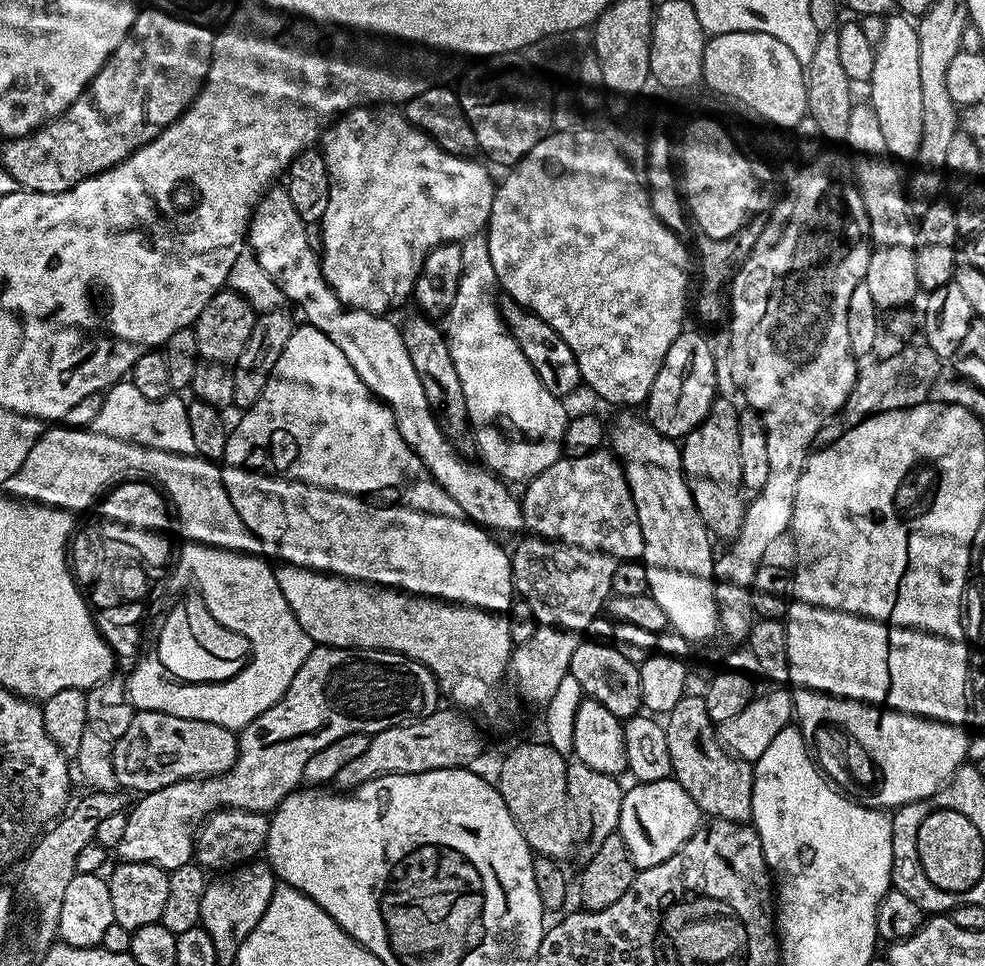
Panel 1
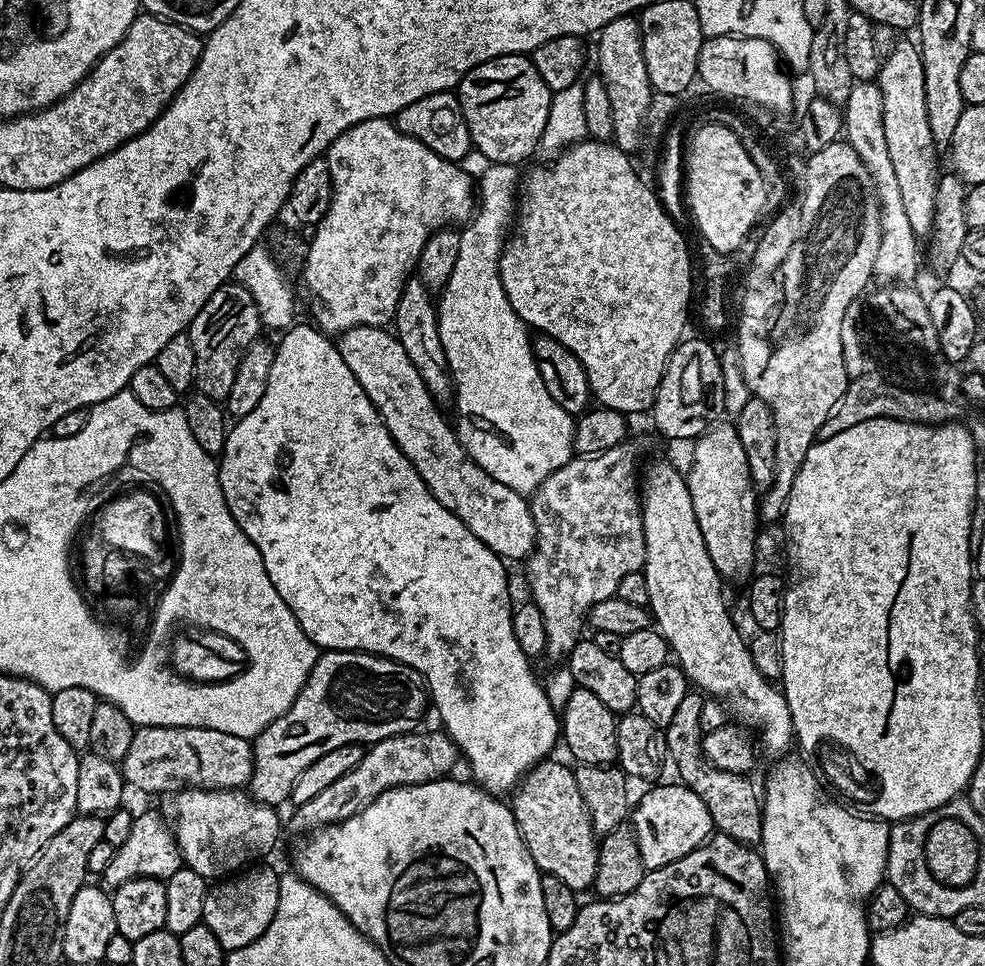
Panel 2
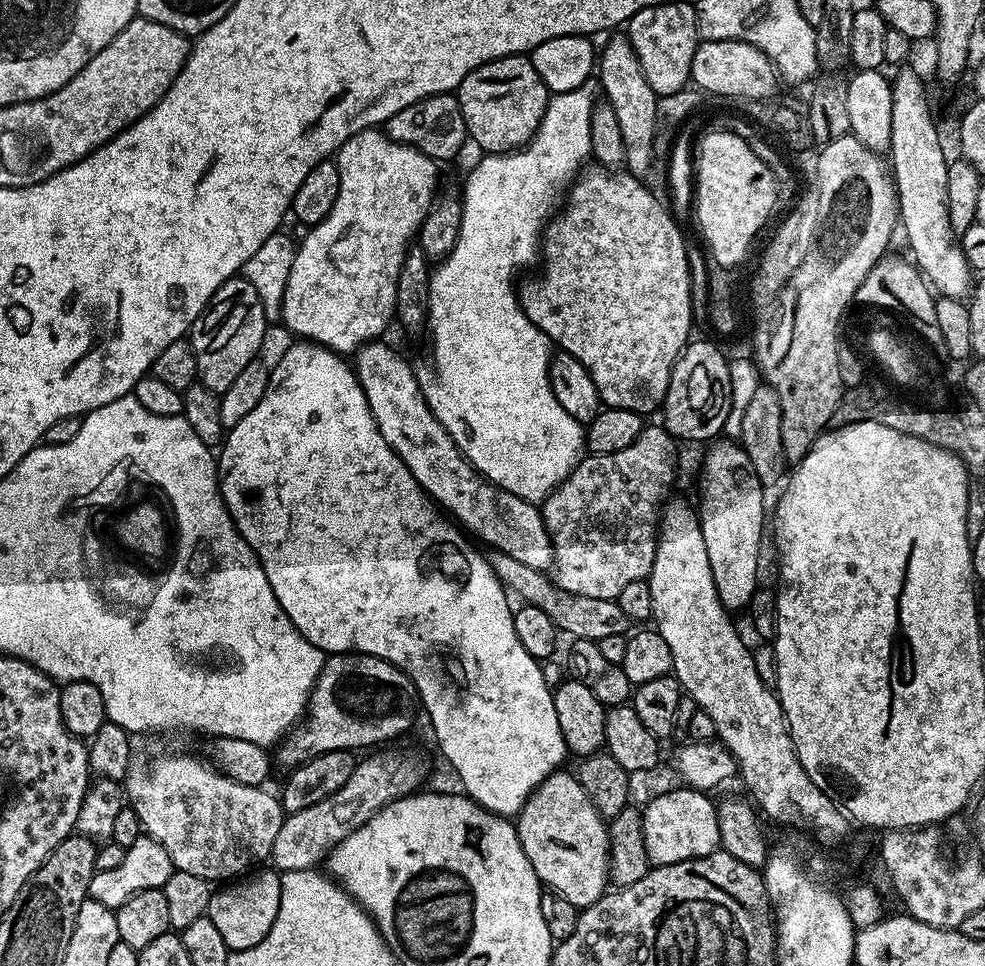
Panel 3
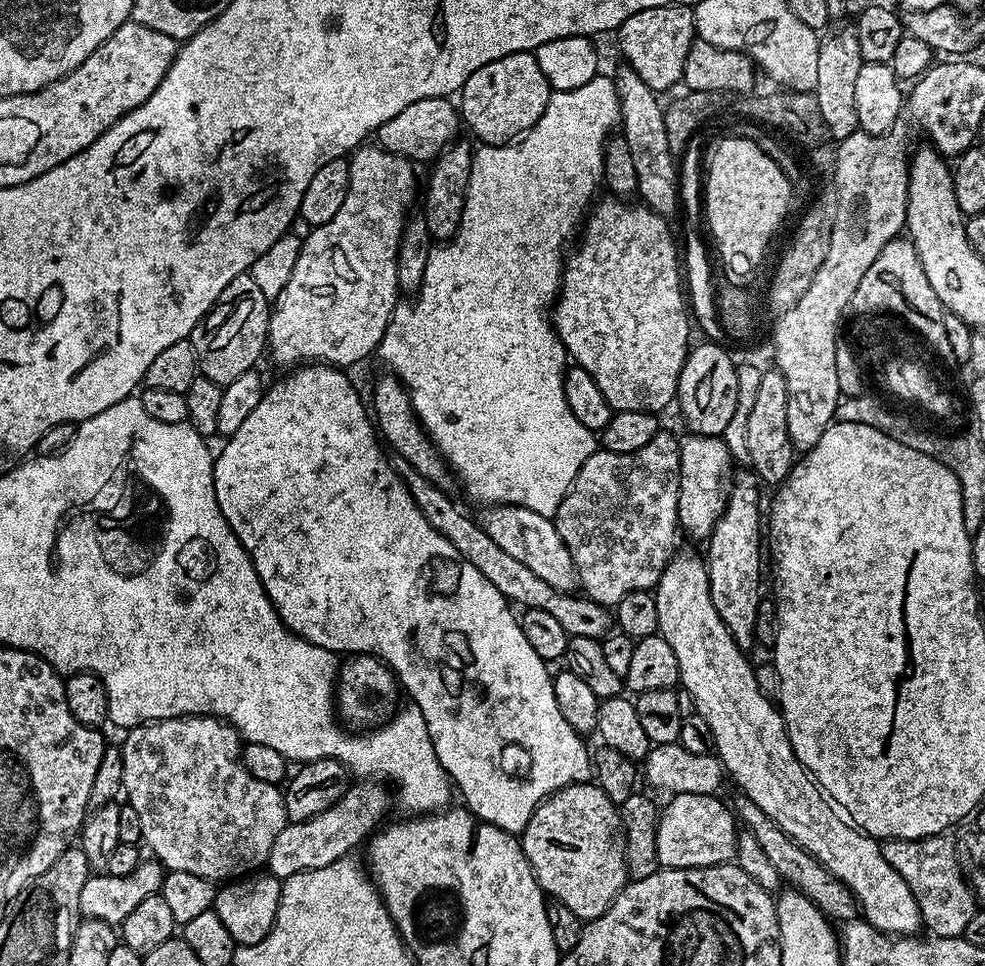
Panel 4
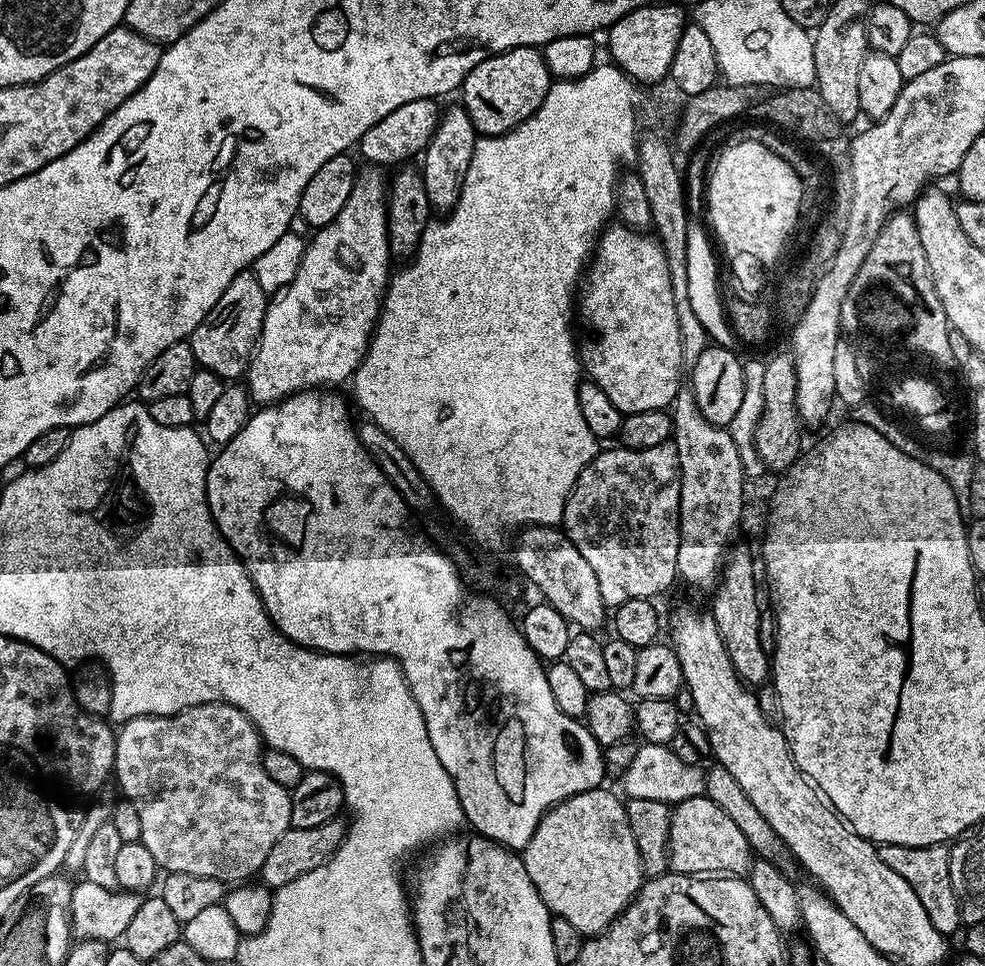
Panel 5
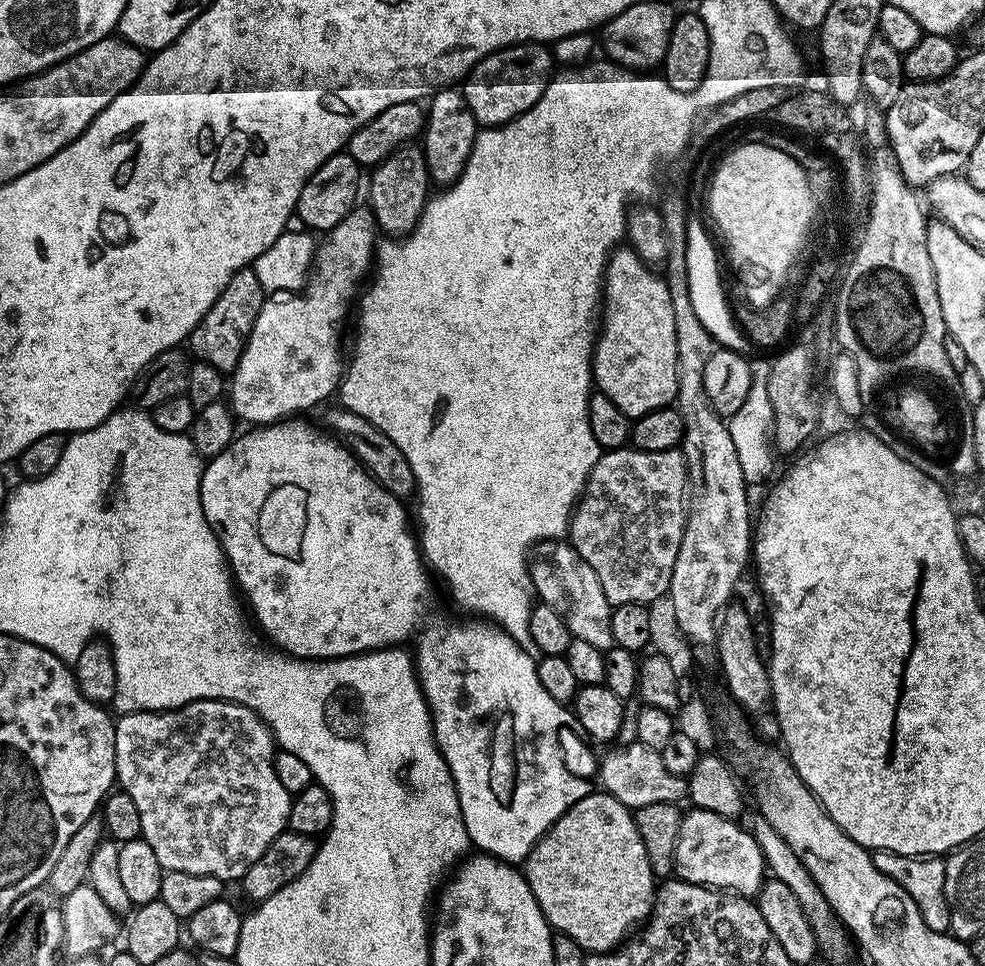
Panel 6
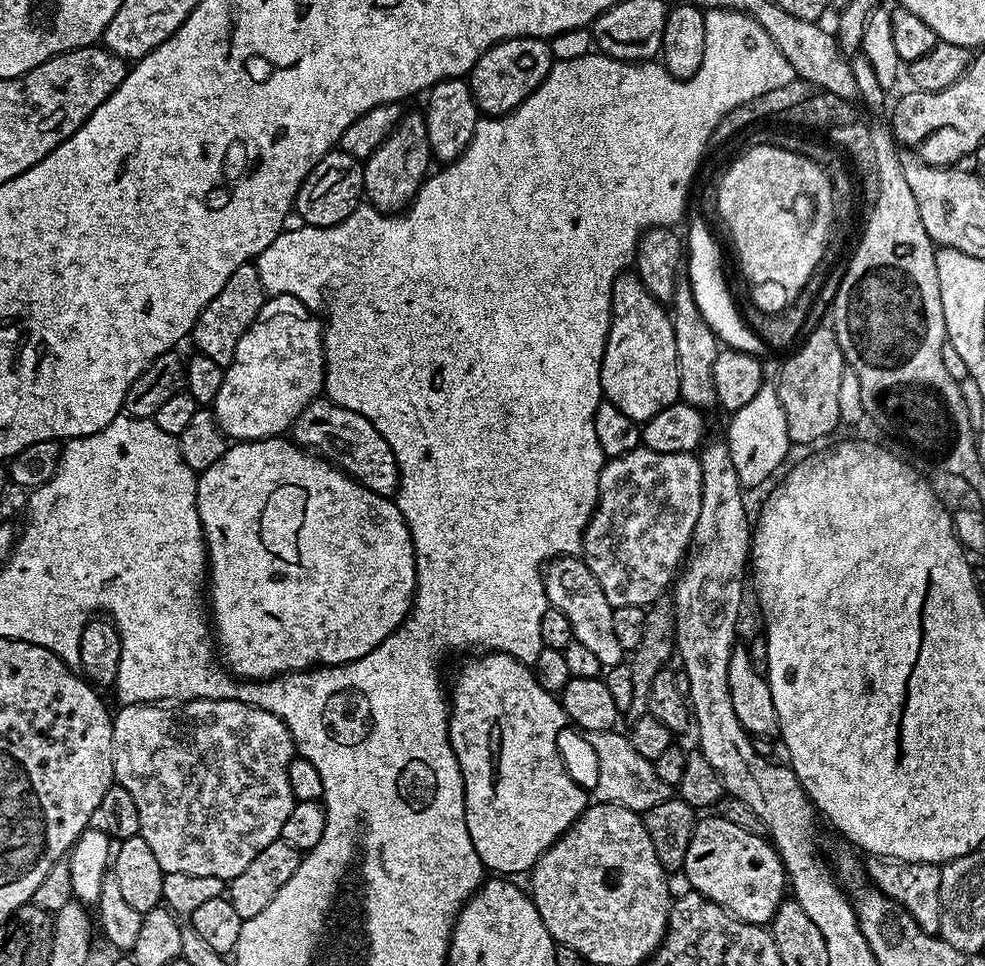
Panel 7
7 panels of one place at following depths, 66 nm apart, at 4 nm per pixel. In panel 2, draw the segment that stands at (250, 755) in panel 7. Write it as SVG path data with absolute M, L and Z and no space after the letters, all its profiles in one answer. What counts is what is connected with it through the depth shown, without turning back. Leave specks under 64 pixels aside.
M182 788L171 797L172 820L176 846L180 849L183 867L202 874L209 882L231 877L249 866L255 865L272 847L280 836L280 816L275 807L254 799L244 790L225 790L223 788Z

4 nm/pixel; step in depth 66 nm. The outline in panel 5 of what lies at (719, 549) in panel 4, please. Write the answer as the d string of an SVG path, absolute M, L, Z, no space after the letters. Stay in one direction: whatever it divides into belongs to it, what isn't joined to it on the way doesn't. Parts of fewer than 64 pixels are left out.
M733 547L726 557L722 575L712 595L712 621L718 626L718 634L722 634L722 642L726 652L730 654L730 662L740 679L749 686L760 686L770 676L770 656L762 650L762 642L758 642L758 622L762 605L756 593L756 576L758 580L758 564L744 548Z

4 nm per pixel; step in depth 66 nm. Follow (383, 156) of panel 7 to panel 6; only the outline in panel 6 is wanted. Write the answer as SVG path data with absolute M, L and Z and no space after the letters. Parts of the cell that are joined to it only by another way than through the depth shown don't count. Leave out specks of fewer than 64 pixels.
M405 146L394 150L382 163L371 169L370 176L372 181L366 184L366 204L376 219L377 229L388 238L409 236L414 226L418 226L430 199L430 181L423 147Z

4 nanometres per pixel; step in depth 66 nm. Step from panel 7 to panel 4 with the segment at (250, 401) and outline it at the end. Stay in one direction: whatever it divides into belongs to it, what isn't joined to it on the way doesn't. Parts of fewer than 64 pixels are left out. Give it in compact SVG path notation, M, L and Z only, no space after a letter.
M361 146L351 153L348 160L348 189L346 190L346 199L338 209L338 214L330 218L330 222L318 224L313 227L312 233L307 236L300 245L300 253L292 267L290 278L286 286L278 294L278 298L271 305L268 318L268 343L267 351L272 352L272 360L276 364L292 364L288 366L300 366L305 362L319 362L322 364L331 364L341 370L348 370L351 364L356 364L359 360L364 360L368 355L375 353L382 342L382 334L386 334L386 326L390 322L392 312L398 303L398 278L396 277L396 263L398 262L398 242L400 234L404 229L404 221L409 215L408 207L412 204L412 199L417 199L418 184L416 188L416 172L413 161L405 160L403 156L396 156L392 152L386 151L379 146Z

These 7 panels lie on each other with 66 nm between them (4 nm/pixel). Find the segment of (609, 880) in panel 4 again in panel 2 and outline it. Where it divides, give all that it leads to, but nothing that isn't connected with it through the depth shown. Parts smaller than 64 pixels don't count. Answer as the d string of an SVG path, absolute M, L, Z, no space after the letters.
M552 759L541 760L524 774L511 793L510 807L518 830L526 842L526 850L530 850L530 858L534 858L541 873L558 878L558 882L572 889L573 893L580 894L583 888L586 890L592 888L592 880L596 877L598 836L593 832L587 806L583 804L582 795L579 794L573 769Z

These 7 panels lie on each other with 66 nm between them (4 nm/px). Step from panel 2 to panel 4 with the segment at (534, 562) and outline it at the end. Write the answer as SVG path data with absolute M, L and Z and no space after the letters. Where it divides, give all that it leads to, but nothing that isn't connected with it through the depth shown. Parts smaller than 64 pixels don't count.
M661 430L637 452L614 454L598 450L586 458L582 470L578 470L568 493L562 498L554 519L558 534L562 542L566 542L576 564L579 583L588 599L615 606L634 590L655 589L668 561L677 551L679 489L680 440L672 437L668 430Z

